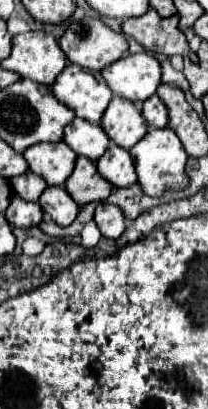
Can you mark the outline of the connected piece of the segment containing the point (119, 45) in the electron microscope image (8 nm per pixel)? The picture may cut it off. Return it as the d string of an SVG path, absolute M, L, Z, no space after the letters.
M84 17L70 23L68 31L60 39L60 47L70 63L88 71L100 71L120 59L128 49L128 43L122 33L114 33L100 19Z

